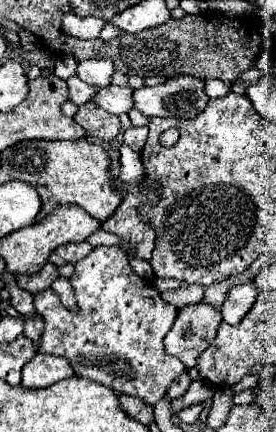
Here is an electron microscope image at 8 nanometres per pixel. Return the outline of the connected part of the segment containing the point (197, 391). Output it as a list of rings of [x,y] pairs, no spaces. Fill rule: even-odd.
[[[198,379],[198,381],[194,381],[194,383],[190,385],[190,389],[186,391],[186,395],[178,397],[176,401],[170,401],[170,409],[172,409],[174,413],[178,413],[178,411],[182,411],[182,409],[186,409],[186,407],[190,407],[190,405],[196,405],[196,403],[202,403],[202,401],[210,399],[212,395],[214,395],[212,387],[208,387],[202,379]]]

